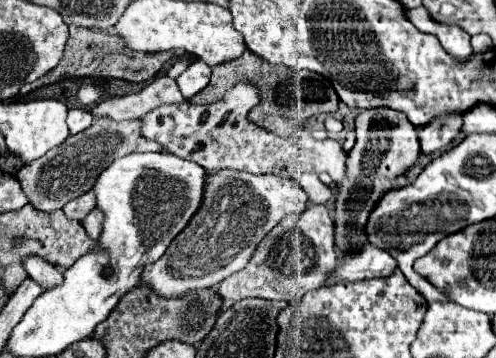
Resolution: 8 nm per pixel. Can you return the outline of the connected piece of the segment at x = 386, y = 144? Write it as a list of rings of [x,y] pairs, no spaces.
[[[388,108],[364,110],[356,118],[356,144],[348,154],[348,172],[346,180],[336,184],[334,192],[334,244],[340,254],[360,252],[366,240],[366,220],[374,210],[374,204],[394,188],[394,182],[400,174],[408,172],[420,156],[418,130],[408,122],[402,112]]]

